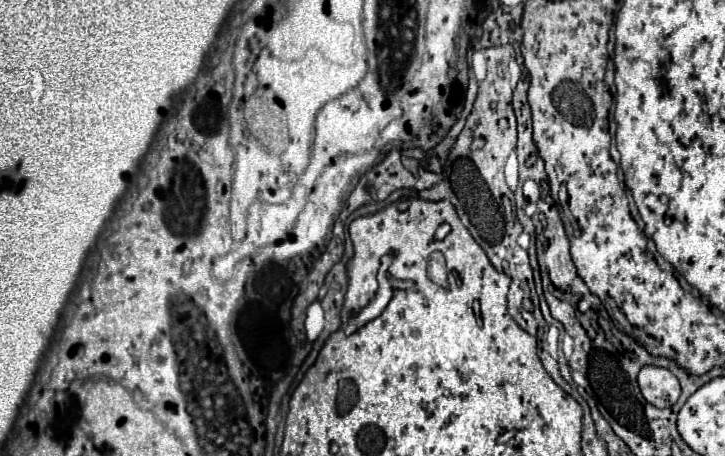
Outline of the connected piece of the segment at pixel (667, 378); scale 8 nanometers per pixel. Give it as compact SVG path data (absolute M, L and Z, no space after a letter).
M644 366L638 374L638 386L642 396L656 408L672 406L680 396L680 384L666 368Z

